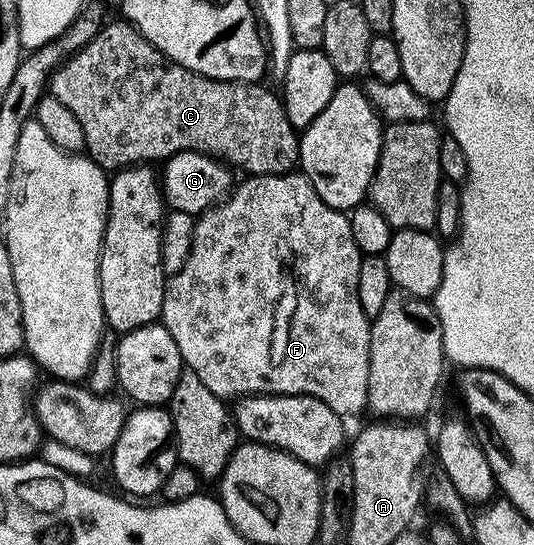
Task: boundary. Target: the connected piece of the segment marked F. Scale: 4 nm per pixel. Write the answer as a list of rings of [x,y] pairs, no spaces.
[[[303,173],[257,174],[243,179],[245,182],[235,187],[232,193],[218,206],[211,206],[205,214],[195,219],[193,240],[189,256],[181,270],[167,279],[164,287],[164,303],[160,318],[162,325],[174,336],[178,352],[184,358],[187,369],[199,376],[202,384],[210,388],[219,398],[236,400],[249,394],[309,394],[322,400],[341,416],[365,413],[368,405],[368,385],[370,384],[370,332],[372,323],[358,304],[358,268],[361,253],[354,244],[354,232],[350,232],[348,214],[330,208],[314,192],[310,180]]]

